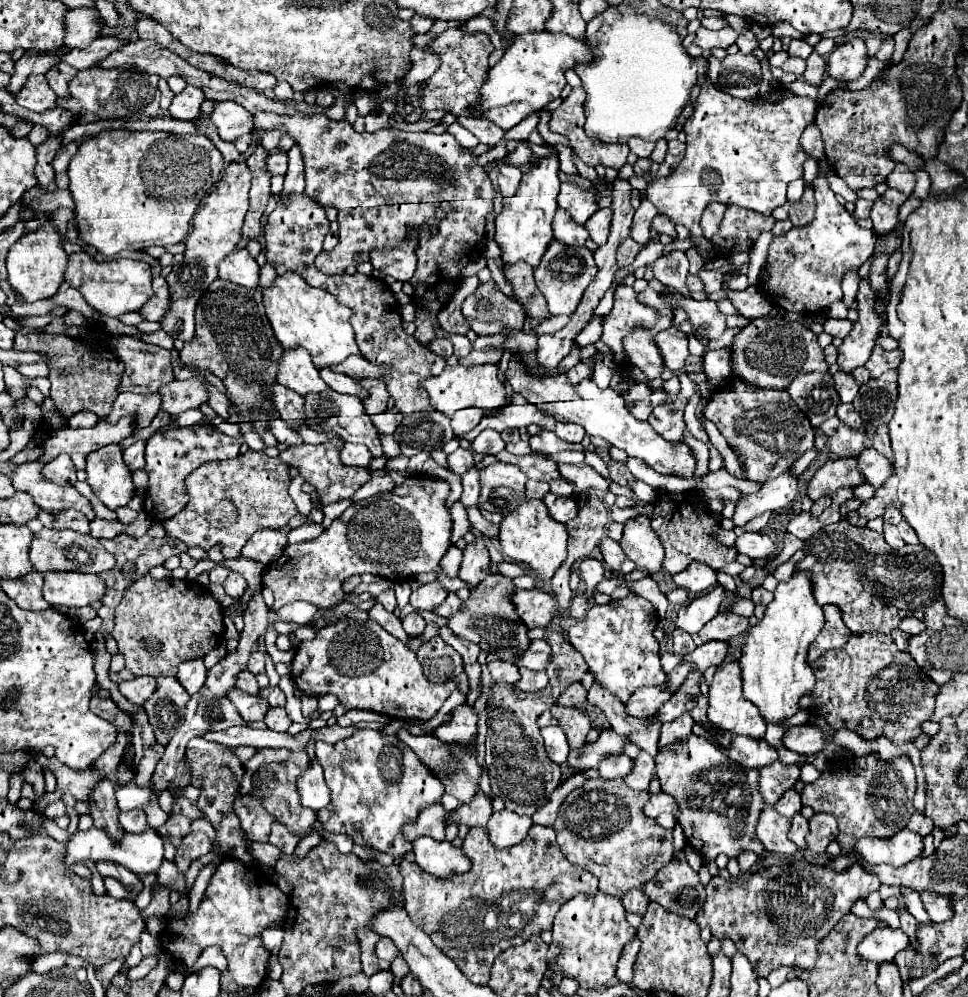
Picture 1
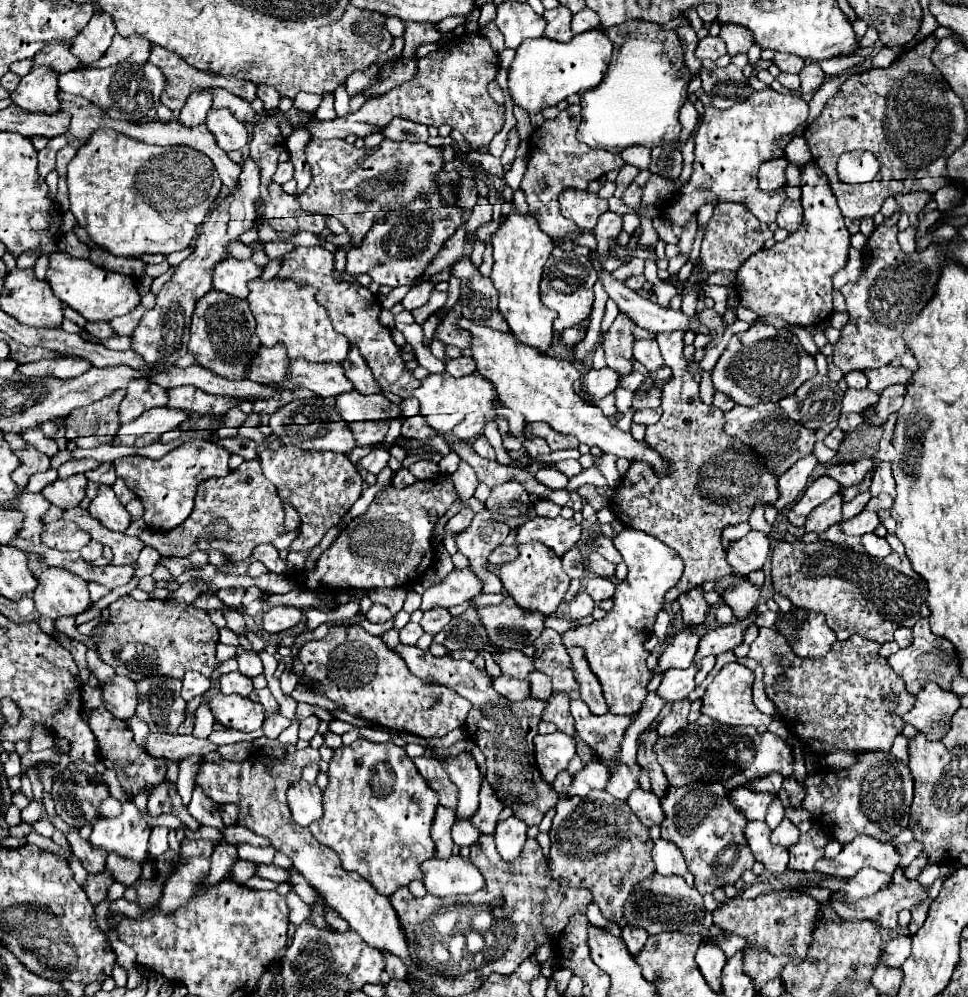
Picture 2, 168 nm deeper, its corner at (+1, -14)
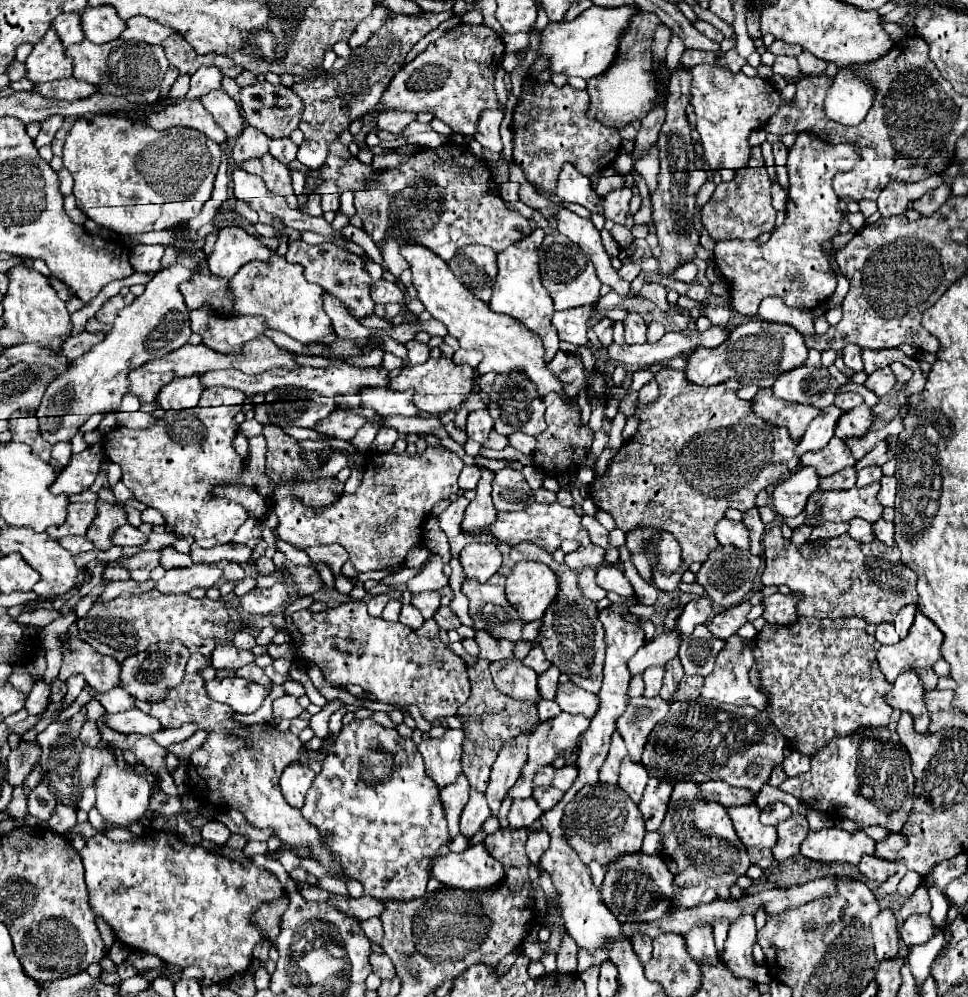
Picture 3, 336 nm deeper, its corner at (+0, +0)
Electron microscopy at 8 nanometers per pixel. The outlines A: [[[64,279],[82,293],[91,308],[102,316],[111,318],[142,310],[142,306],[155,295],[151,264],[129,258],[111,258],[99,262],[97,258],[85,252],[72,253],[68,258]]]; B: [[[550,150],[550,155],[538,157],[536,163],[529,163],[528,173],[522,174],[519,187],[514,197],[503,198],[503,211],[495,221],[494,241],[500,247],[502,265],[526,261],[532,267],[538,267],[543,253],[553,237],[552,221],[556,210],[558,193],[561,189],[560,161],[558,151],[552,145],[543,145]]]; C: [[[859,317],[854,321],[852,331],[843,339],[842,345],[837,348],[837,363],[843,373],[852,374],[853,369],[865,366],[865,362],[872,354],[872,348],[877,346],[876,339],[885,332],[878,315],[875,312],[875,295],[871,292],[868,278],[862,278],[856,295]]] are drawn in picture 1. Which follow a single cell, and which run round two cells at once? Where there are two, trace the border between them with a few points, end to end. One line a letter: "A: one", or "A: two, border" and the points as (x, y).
A: one
B: one
C: one

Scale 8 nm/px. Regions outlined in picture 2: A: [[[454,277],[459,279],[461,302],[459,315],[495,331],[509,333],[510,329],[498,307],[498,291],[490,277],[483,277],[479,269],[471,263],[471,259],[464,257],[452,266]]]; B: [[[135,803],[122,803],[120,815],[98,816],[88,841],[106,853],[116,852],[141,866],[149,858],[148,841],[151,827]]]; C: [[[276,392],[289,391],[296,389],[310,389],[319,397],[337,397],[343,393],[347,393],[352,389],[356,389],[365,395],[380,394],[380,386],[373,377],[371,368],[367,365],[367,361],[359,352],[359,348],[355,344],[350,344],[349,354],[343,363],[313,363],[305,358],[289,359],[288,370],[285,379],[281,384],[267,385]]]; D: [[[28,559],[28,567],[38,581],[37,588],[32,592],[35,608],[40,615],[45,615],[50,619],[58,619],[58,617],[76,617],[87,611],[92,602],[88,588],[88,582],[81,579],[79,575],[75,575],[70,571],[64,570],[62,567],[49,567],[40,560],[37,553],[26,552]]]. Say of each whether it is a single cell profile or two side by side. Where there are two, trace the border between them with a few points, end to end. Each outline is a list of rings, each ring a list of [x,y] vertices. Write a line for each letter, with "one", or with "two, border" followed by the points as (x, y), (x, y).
A: one
B: one
C: two, border (340, 364), (344, 374), (354, 388)
D: one

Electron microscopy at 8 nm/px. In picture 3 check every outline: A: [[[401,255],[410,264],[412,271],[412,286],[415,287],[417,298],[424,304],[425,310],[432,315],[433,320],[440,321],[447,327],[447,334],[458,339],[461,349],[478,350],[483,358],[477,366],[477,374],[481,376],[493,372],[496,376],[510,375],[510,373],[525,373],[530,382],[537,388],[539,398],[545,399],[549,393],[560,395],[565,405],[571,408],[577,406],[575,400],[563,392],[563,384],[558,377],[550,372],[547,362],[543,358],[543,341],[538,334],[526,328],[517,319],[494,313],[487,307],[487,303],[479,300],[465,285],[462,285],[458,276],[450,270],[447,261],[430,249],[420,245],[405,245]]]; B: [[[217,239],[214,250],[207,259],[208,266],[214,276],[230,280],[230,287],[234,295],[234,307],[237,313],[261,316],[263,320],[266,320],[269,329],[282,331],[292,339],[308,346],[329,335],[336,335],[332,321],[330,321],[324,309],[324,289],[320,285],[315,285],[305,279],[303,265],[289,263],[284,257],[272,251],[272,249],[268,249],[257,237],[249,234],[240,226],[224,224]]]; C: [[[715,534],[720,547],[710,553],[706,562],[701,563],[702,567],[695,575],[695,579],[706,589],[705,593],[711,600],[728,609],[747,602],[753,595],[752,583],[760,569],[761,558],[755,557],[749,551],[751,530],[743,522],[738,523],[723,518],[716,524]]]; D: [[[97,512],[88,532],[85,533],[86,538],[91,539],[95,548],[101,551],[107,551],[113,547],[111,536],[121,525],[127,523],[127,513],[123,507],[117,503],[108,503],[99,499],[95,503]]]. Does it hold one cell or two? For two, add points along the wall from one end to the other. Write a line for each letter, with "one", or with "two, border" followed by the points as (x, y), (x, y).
A: one
B: two, border (275, 252), (265, 261), (250, 260), (234, 276), (228, 279)
C: two, border (720, 546), (731, 545), (748, 550)
D: one

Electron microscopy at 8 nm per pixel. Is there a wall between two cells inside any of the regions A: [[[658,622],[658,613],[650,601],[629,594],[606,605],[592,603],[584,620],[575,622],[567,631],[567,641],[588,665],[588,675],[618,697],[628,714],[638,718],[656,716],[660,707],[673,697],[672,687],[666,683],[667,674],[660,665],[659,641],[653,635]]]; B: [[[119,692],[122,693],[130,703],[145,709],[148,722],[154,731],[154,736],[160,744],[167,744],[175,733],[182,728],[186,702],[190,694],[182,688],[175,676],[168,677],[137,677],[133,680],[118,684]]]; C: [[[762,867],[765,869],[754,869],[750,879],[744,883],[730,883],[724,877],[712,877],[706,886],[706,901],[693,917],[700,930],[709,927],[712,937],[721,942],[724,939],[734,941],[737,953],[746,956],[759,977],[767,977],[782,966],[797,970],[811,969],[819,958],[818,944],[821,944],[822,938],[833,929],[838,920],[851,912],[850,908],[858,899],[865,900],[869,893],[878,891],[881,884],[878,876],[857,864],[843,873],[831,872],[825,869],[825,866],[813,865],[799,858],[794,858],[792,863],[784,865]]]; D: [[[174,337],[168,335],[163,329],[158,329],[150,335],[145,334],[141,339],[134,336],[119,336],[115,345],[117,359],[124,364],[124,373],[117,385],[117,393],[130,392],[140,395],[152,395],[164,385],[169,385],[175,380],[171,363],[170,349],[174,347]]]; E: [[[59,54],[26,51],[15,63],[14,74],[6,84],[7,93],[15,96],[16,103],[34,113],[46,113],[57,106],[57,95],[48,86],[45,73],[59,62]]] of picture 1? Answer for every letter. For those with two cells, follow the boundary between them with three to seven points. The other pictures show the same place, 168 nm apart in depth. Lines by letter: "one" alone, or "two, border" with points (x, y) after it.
A: two, border (665, 683), (639, 688), (625, 704)
B: two, border (156, 678), (155, 690), (143, 704), (143, 707)
C: one
D: two, border (141, 340), (160, 345), (169, 350)
E: two, border (44, 74), (32, 73), (15, 96)

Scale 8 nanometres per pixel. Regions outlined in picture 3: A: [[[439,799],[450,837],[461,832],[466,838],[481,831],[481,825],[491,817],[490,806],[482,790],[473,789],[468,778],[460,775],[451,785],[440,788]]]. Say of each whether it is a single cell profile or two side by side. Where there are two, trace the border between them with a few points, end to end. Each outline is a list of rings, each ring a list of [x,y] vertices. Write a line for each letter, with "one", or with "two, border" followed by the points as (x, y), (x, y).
A: two, border (471, 787), (468, 792), (468, 800), (458, 820), (460, 831)

